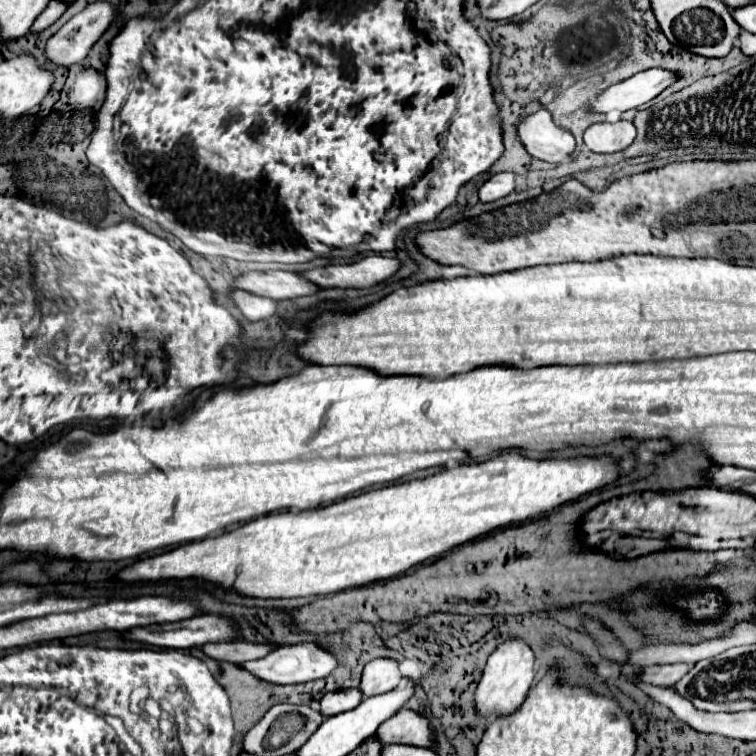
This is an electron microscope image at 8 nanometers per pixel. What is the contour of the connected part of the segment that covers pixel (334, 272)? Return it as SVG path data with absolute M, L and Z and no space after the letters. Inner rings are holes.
M370 255L350 265L328 265L310 271L302 271L300 275L312 281L318 287L356 287L366 289L372 287L390 275L394 275L400 267L398 259L388 259L382 255Z

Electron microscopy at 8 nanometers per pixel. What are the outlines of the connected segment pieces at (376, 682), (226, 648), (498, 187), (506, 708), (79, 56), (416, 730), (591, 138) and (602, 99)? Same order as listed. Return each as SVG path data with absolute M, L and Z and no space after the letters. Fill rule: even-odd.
M374 659L366 663L358 689L362 691L362 697L372 697L396 689L400 679L402 673L394 659Z
M230 641L230 643L206 643L202 645L202 653L206 657L214 657L216 661L228 661L234 665L242 665L252 659L266 657L274 647L272 645L256 645L256 643L242 643L242 641Z
M498 173L498 175L492 175L478 189L478 197L480 197L480 201L490 203L500 197L506 197L510 191L514 191L514 173Z
M506 641L502 643L490 657L488 665L482 673L482 679L478 681L476 693L474 693L474 707L476 713L484 719L492 715L510 715L514 713L526 699L526 693L534 679L534 653L524 641Z
M106 1L88 5L82 13L74 15L56 35L46 43L44 57L60 67L70 67L82 61L90 47L100 39L114 19L114 7Z
M400 709L400 713L394 713L390 721L384 721L378 727L378 735L374 733L374 737L378 737L382 745L402 743L416 747L432 747L430 721L410 709Z
M630 121L594 123L584 133L584 143L594 153L618 153L636 137L636 127Z
M648 69L632 75L626 81L620 81L608 89L604 89L594 101L588 103L590 113L610 113L610 111L628 111L638 107L638 103L648 103L662 89L672 85L676 75L664 69Z

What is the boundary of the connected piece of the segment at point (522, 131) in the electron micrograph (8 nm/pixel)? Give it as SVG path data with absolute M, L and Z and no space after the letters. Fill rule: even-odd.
M546 109L518 119L516 131L524 149L540 161L562 163L562 159L570 157L576 147L574 137L570 137L572 133L560 129Z

